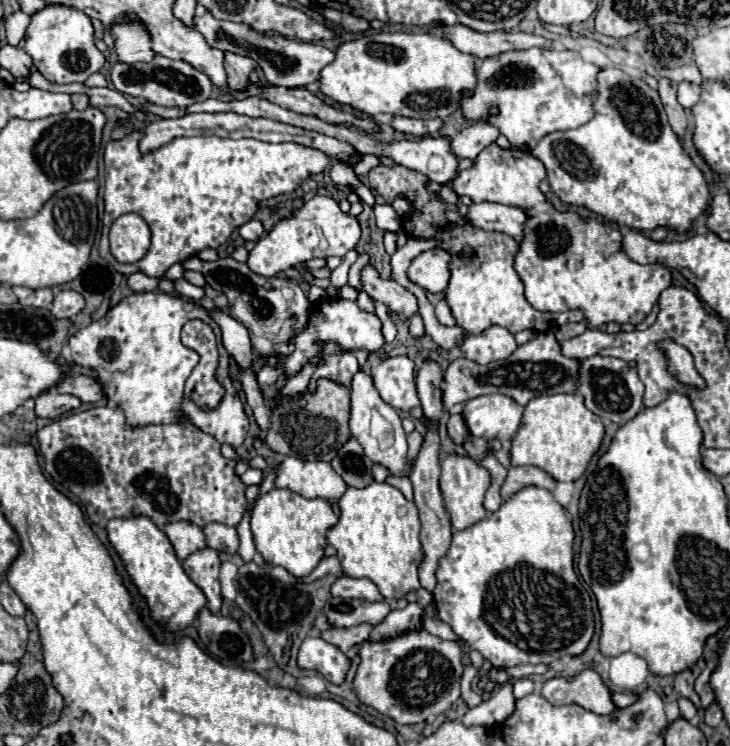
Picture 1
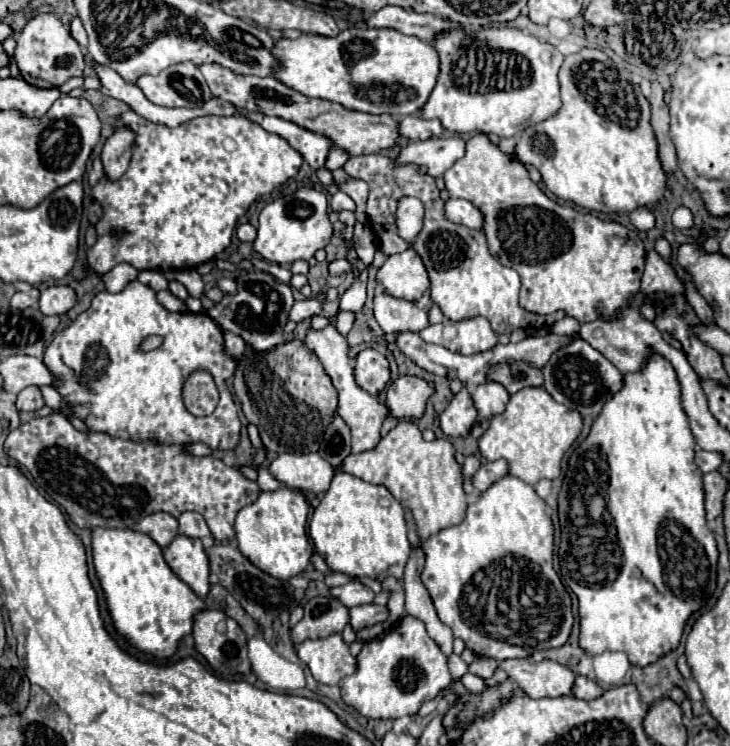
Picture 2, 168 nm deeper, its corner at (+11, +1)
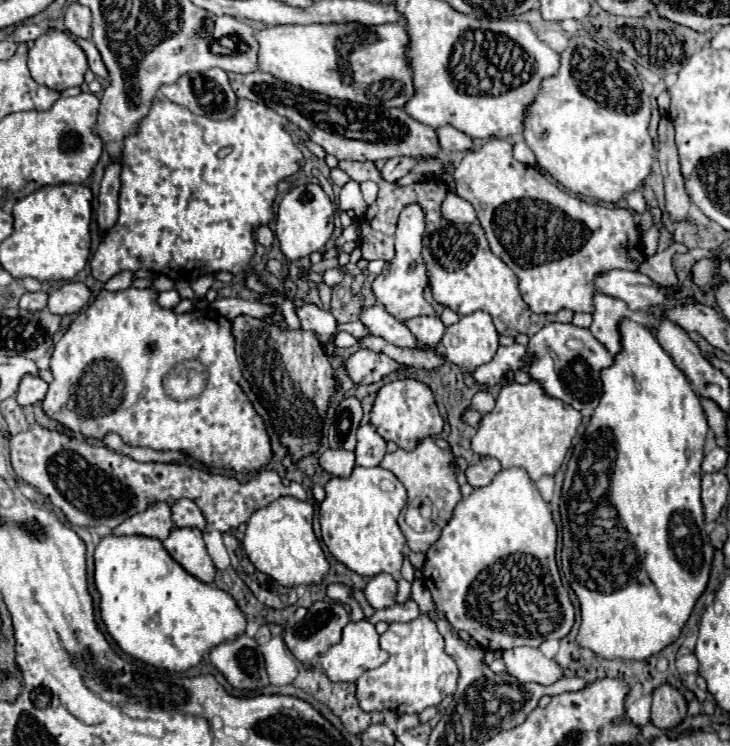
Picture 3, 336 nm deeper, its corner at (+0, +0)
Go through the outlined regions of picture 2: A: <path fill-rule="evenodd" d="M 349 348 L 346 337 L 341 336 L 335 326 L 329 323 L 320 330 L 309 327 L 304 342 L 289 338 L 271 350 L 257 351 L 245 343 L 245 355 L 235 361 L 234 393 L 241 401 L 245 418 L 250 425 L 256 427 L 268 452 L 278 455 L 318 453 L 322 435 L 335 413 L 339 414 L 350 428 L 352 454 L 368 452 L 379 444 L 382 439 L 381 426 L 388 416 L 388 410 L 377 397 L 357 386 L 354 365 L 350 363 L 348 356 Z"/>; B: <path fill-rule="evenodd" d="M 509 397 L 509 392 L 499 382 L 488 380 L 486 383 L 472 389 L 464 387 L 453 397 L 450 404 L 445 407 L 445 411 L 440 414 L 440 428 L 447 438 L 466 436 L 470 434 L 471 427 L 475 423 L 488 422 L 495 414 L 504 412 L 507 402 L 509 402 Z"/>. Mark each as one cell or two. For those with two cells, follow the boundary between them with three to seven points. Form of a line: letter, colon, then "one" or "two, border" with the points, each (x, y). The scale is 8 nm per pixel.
A: two, border (304, 342), (318, 358), (323, 370), (336, 390), (336, 412)
B: two, border (470, 389), (470, 398), (477, 412), (476, 422)

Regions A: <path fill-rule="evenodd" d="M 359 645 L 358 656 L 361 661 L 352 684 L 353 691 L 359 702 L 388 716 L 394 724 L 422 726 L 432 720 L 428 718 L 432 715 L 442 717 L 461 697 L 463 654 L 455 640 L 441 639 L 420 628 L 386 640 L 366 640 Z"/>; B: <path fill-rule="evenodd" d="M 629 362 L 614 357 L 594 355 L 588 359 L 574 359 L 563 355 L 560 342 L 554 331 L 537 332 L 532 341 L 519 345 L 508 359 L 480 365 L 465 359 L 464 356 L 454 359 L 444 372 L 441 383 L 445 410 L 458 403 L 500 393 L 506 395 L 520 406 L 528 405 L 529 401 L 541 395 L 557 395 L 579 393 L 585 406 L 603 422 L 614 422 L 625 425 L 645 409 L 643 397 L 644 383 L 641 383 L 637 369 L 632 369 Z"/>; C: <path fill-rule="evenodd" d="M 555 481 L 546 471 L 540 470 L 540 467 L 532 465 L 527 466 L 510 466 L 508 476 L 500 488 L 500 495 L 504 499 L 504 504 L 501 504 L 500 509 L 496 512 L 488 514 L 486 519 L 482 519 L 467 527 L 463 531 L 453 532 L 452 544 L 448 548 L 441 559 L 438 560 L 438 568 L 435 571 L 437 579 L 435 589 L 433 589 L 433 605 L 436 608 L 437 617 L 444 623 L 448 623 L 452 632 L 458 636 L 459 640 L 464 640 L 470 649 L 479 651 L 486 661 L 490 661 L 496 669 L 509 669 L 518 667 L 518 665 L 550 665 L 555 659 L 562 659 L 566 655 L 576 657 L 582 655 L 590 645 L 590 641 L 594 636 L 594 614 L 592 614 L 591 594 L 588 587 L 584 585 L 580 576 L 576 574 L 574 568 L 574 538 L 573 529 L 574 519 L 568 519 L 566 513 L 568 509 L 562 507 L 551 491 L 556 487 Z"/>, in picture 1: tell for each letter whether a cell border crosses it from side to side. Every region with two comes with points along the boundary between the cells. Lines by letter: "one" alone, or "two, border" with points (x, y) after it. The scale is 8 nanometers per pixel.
A: one
B: two, border (581, 360), (579, 363), (578, 382), (576, 384), (577, 391)
C: two, border (550, 492), (540, 486), (524, 486), (505, 501)

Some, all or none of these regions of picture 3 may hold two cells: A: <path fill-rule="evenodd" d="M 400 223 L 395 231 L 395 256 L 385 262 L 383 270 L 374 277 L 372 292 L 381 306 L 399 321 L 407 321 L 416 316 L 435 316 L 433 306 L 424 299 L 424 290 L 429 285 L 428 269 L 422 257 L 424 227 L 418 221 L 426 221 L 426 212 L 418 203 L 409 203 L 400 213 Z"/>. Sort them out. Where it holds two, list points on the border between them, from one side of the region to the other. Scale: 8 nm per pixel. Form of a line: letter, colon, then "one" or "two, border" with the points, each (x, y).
A: one

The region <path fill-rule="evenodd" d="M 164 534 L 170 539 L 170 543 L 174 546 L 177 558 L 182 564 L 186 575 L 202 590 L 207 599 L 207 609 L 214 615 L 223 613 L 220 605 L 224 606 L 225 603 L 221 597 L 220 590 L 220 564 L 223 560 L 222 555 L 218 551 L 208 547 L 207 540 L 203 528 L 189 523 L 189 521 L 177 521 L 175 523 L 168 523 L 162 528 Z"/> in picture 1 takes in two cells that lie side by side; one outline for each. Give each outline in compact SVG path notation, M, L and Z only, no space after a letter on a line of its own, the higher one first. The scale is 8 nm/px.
M189 521L168 523L162 529L174 546L176 556L180 562L187 559L192 553L202 551L202 549L208 547L203 528L194 525L194 523L189 523Z
M206 547L181 561L186 575L202 590L207 599L207 609L214 615L223 613L220 605L225 605L220 594L219 581L222 560L223 557L218 551Z

